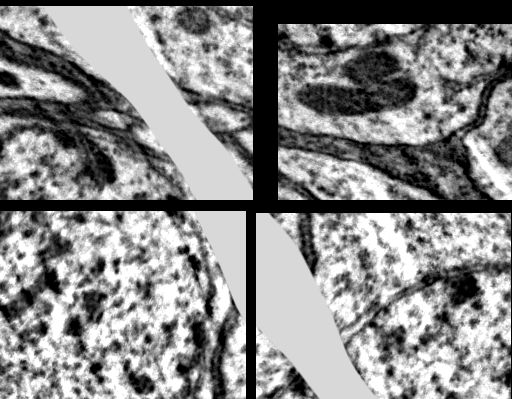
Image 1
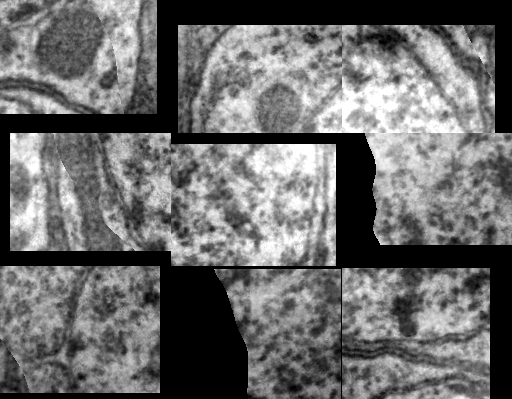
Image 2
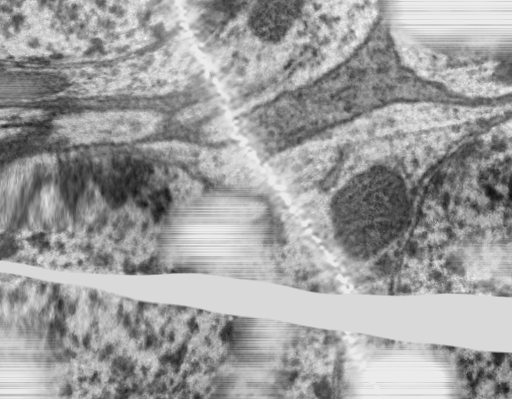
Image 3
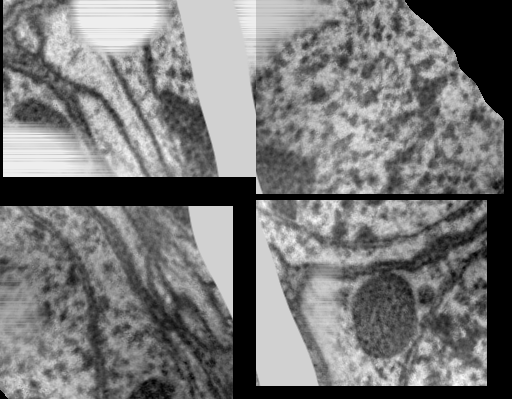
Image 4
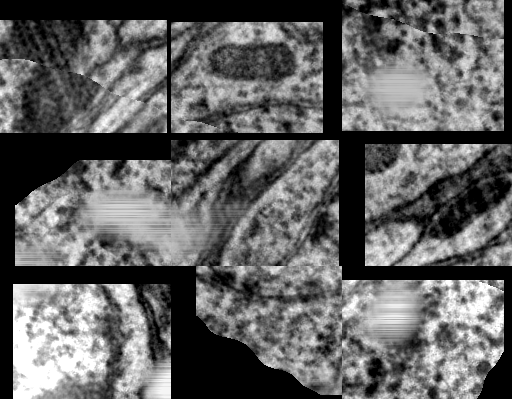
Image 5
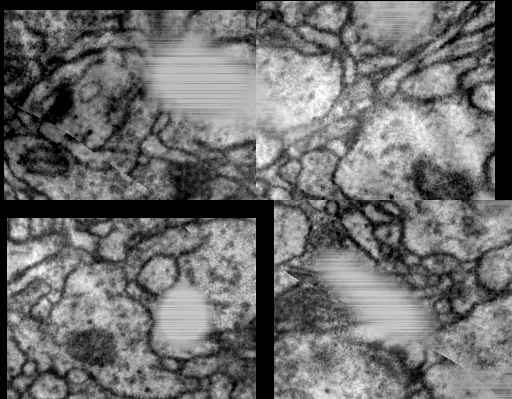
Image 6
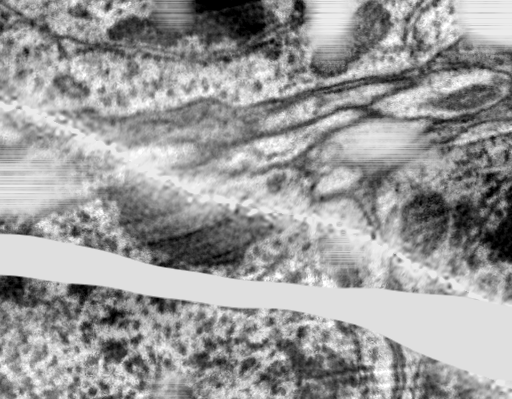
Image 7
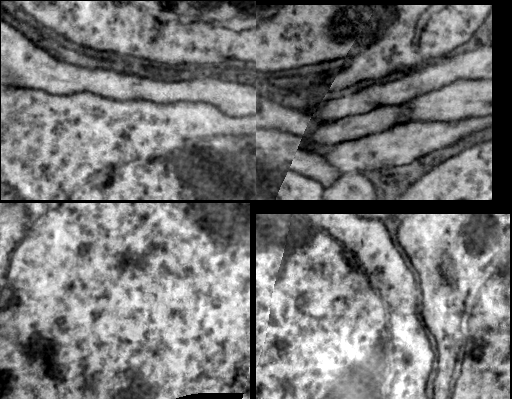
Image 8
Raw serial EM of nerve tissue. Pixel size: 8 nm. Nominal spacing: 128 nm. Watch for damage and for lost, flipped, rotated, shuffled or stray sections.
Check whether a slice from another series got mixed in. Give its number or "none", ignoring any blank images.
6

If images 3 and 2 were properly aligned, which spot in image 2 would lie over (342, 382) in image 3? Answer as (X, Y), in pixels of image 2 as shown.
(417, 378)

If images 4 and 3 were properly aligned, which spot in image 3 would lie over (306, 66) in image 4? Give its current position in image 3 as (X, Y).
(100, 339)

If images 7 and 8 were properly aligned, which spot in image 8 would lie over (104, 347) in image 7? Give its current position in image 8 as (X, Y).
(147, 272)

